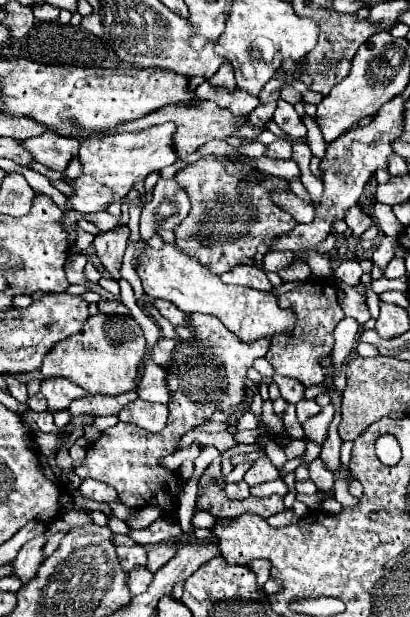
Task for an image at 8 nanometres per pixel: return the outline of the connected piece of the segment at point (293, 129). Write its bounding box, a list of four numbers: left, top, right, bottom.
[273,99,307,137]

